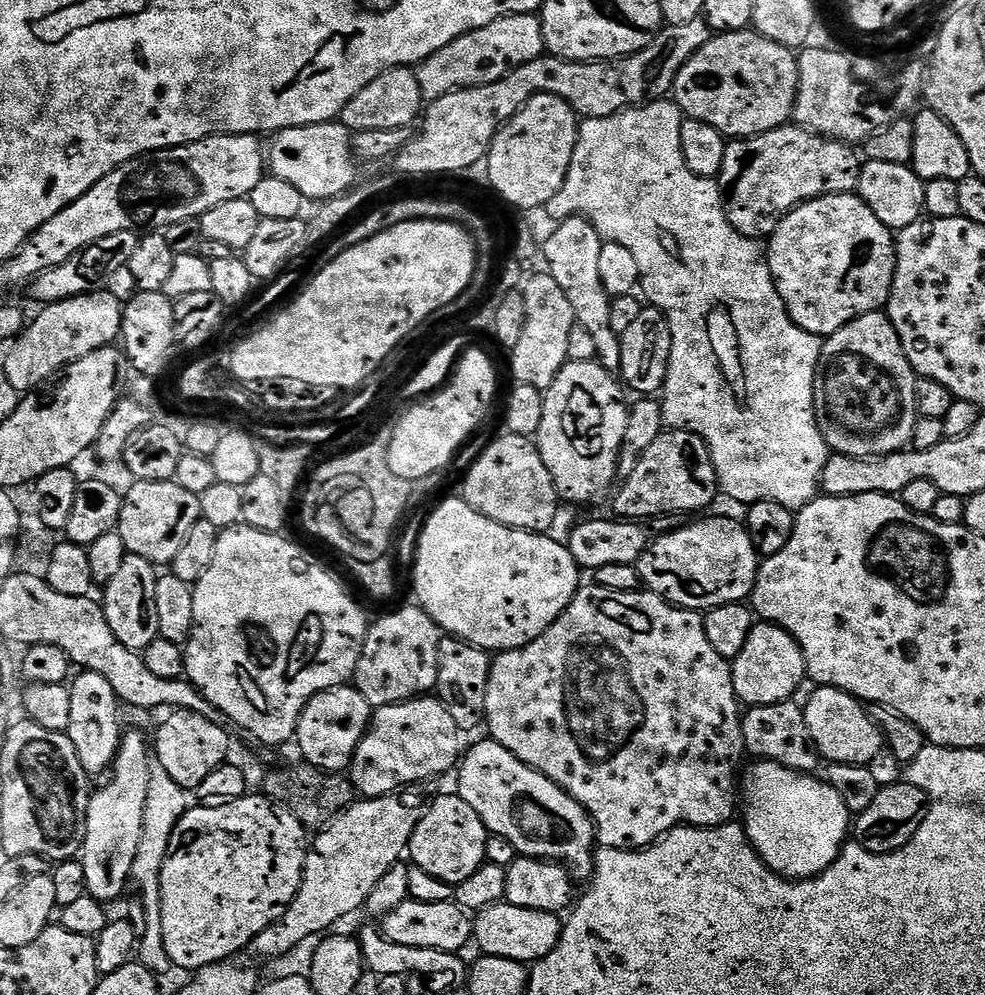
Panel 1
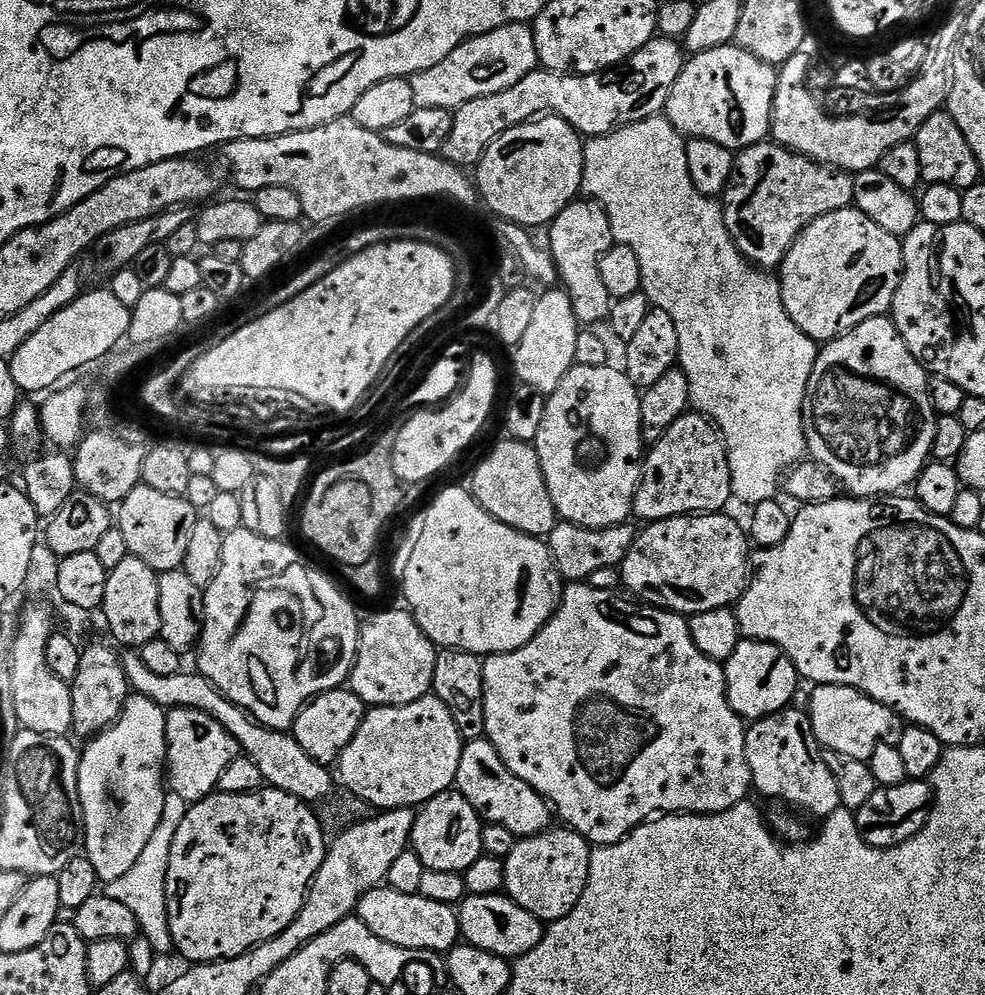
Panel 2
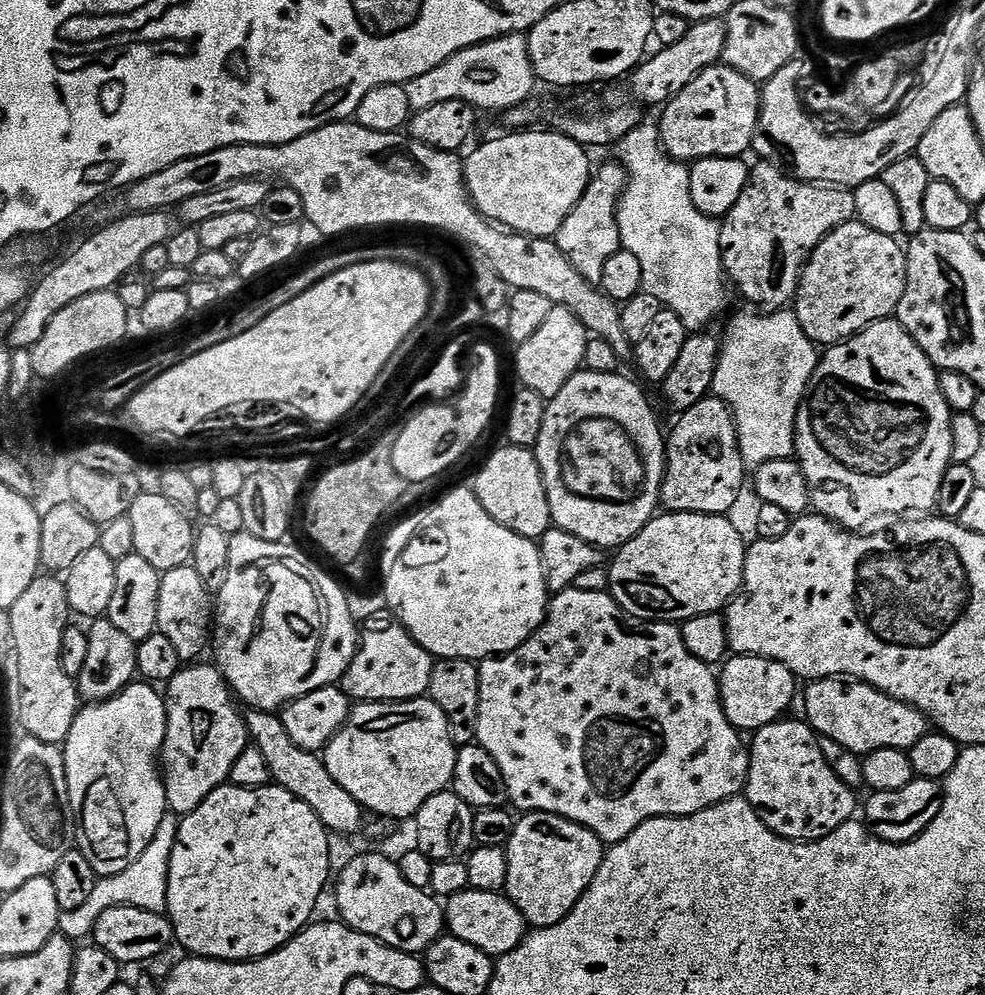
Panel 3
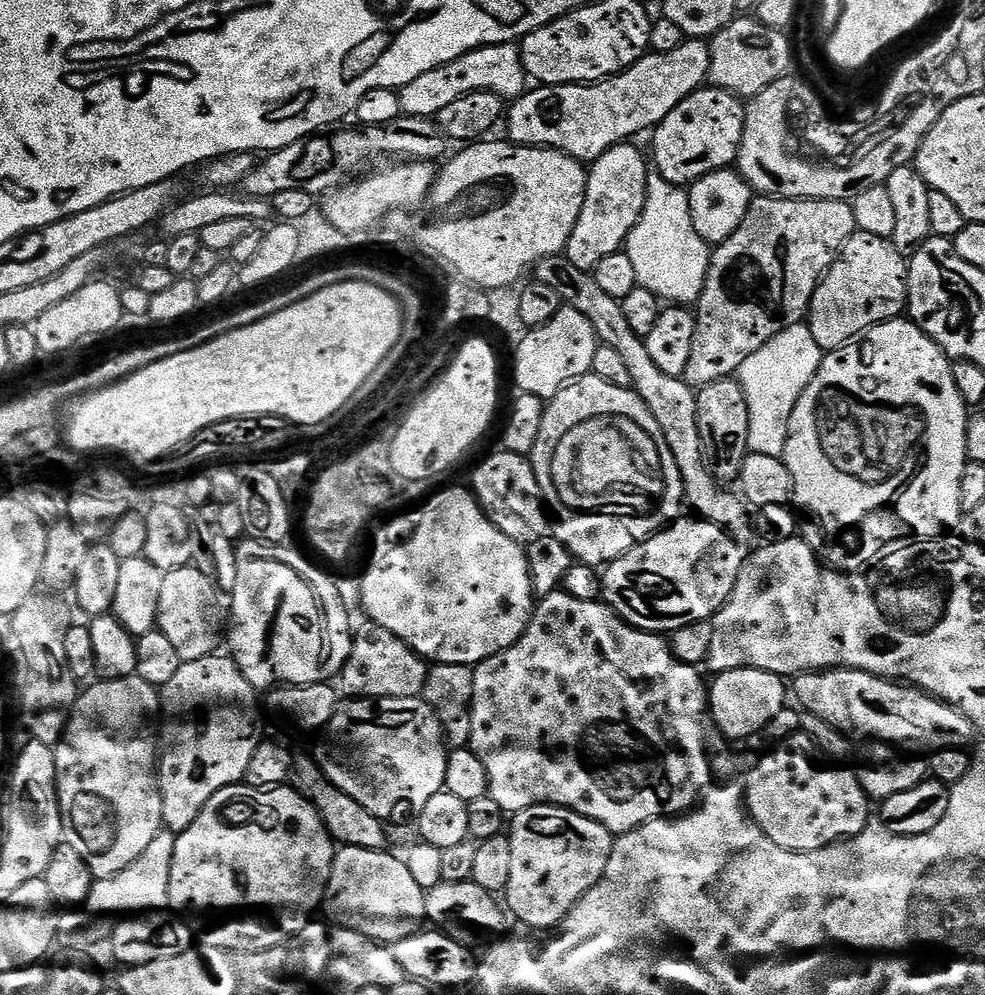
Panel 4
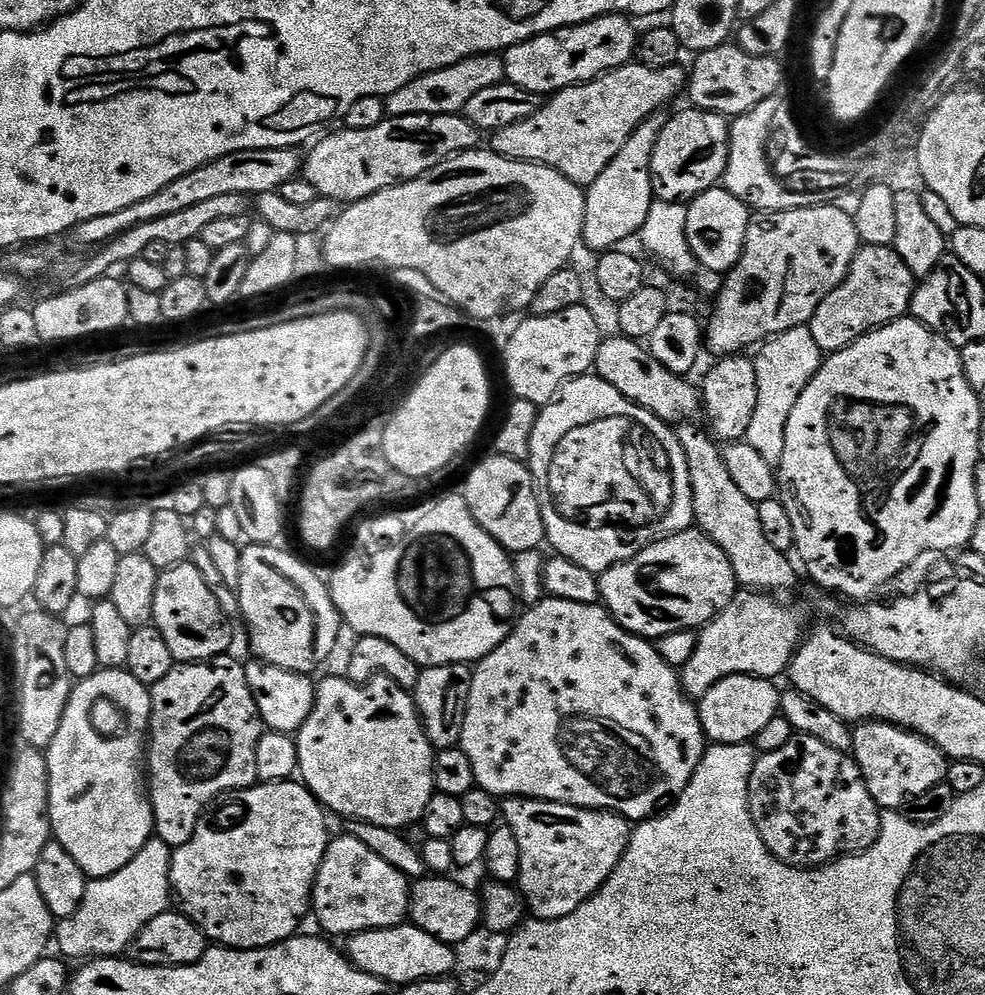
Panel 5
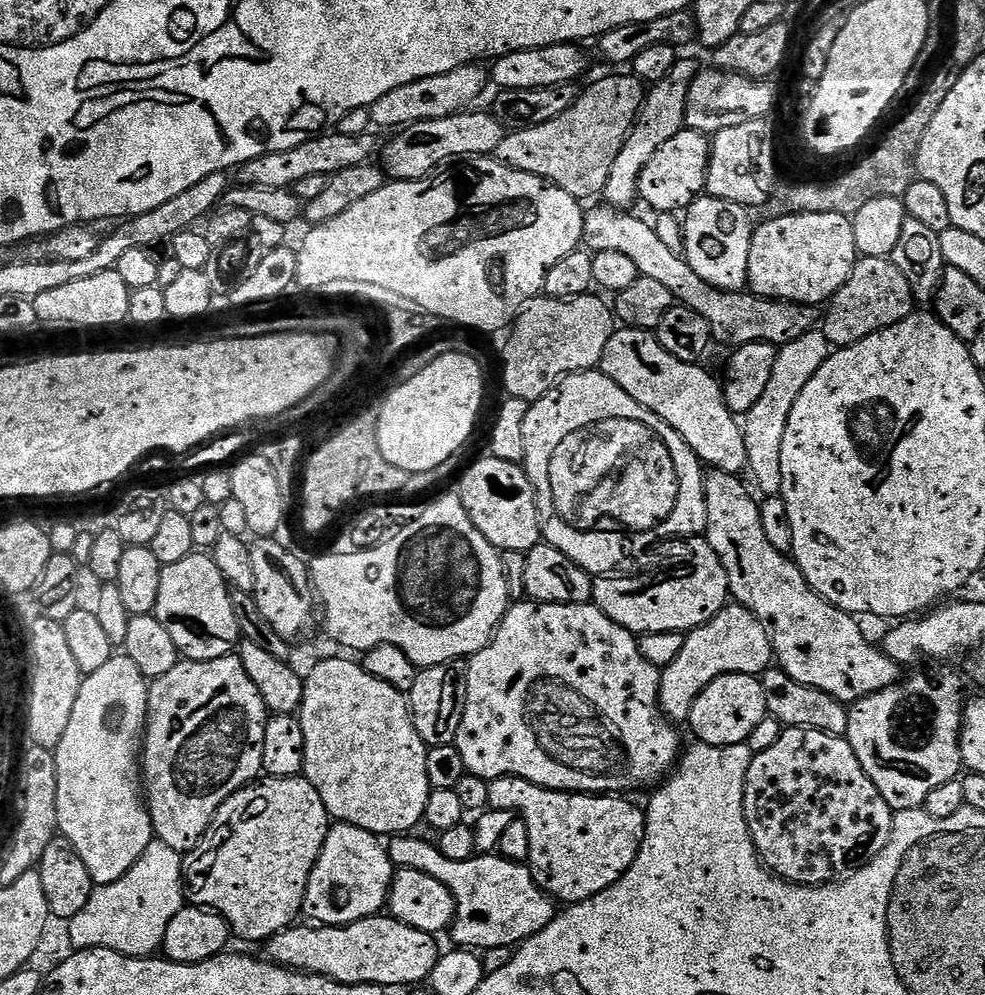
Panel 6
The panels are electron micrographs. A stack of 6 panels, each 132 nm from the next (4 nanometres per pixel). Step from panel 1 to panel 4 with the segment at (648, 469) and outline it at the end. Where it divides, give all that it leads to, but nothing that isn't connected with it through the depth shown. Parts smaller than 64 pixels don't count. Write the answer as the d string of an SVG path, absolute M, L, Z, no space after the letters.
M729 378L710 382L696 392L698 402L698 434L704 451L704 463L712 470L712 475L721 482L735 481L740 475L744 457L748 455L748 431L750 430L750 410L746 406L746 394L739 379Z

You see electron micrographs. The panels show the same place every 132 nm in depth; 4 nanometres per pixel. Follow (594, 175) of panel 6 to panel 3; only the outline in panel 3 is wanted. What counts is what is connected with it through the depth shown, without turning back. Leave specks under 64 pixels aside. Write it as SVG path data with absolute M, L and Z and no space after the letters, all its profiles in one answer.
M723 19L698 20L689 27L686 38L682 38L682 42L656 50L660 52L653 51L630 76L632 92L641 100L639 103L663 106L674 99L686 86L690 86L690 82L694 82L694 78L702 74L702 70L713 68L715 64L721 63L726 50L727 33L728 26Z

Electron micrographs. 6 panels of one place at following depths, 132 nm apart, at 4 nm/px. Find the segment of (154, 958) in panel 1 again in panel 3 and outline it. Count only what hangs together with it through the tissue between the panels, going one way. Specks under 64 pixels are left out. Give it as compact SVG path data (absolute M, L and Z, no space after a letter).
M165 814L162 822L158 826L158 834L142 850L142 854L122 874L114 874L97 879L94 891L90 894L89 900L78 910L61 912L59 935L68 937L73 942L80 942L85 938L91 937L92 928L96 925L96 920L106 910L114 906L134 906L142 910L163 913L168 906L168 871L170 870L170 854L174 850L176 835L180 829L181 817L176 814Z

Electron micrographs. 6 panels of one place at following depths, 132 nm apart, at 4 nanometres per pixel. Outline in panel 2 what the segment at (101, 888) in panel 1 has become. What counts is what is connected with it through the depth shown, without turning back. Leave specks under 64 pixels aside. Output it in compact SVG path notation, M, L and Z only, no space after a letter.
M129 695L122 714L104 732L87 741L80 752L78 766L78 794L84 811L82 848L94 862L102 882L117 880L138 862L146 842L158 830L166 795L165 709L150 698Z

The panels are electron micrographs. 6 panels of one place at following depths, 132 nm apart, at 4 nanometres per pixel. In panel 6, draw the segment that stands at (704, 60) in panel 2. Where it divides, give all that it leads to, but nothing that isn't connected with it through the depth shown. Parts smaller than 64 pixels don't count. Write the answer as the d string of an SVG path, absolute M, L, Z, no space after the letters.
M685 127L666 146L646 162L640 179L639 199L645 200L656 214L683 214L688 207L705 195L708 183L708 163L712 145L709 137L702 132L695 132L690 127Z

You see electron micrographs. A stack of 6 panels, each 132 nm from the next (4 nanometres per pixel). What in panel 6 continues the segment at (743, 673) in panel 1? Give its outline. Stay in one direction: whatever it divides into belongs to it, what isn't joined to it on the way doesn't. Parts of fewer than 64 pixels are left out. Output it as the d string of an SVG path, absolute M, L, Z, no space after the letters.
M730 674L719 676L692 703L692 712L687 723L692 724L695 739L710 746L734 746L751 741L756 727L768 716L766 694L762 690L760 680L746 674Z

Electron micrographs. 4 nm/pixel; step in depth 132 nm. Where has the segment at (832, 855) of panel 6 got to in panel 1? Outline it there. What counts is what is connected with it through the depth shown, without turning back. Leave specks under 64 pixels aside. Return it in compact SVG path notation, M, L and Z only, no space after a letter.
M796 702L783 704L758 704L749 707L743 713L740 725L744 735L744 747L753 752L756 760L769 760L796 772L815 773L816 767L822 764L822 757L816 751L816 743L812 740L810 726L806 726L803 707Z

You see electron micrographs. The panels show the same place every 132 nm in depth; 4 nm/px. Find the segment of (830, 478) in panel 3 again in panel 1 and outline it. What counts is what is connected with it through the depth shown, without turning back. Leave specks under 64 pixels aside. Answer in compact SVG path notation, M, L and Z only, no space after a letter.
M883 311L854 318L823 341L816 367L816 421L829 449L863 460L903 452L911 445L918 413L916 371L902 350L902 342Z

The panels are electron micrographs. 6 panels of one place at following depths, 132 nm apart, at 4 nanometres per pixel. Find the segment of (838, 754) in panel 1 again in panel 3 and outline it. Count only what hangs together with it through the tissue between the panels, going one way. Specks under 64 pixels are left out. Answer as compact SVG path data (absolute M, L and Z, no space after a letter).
M825 678L813 680L805 688L808 689L802 692L803 715L816 735L834 738L834 742L846 746L846 750L855 752L861 758L874 750L912 748L914 742L918 742L930 730L930 721L924 713L862 680Z

